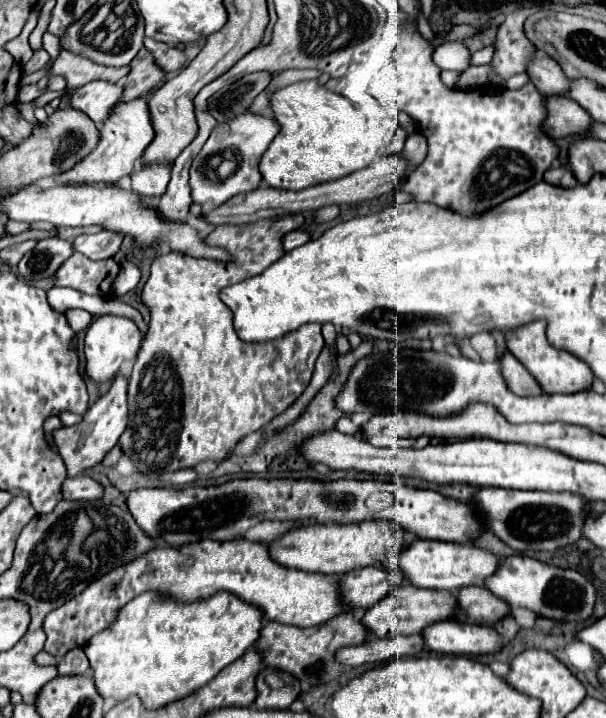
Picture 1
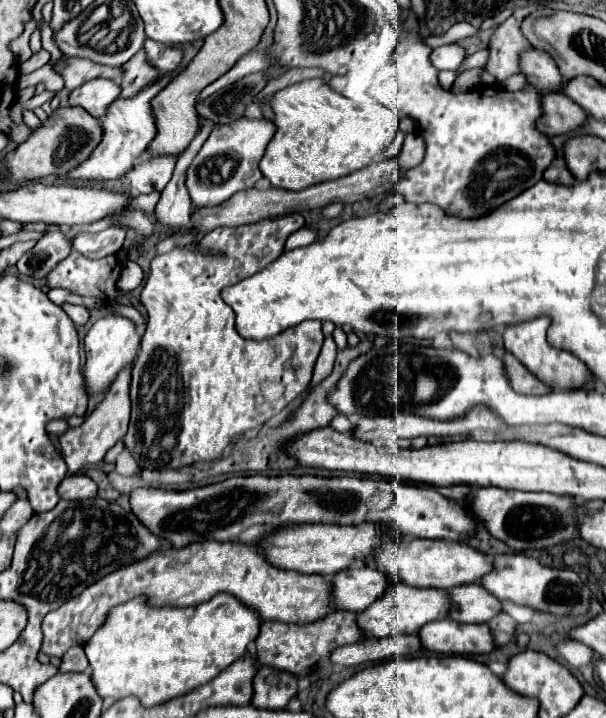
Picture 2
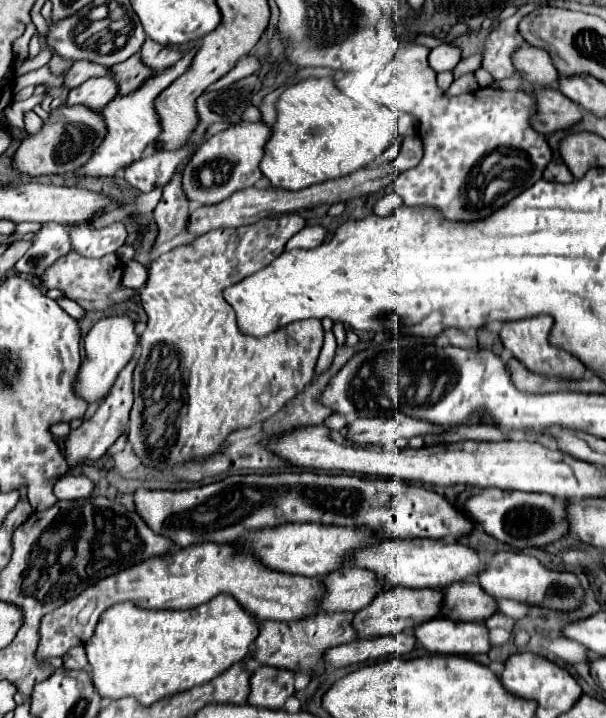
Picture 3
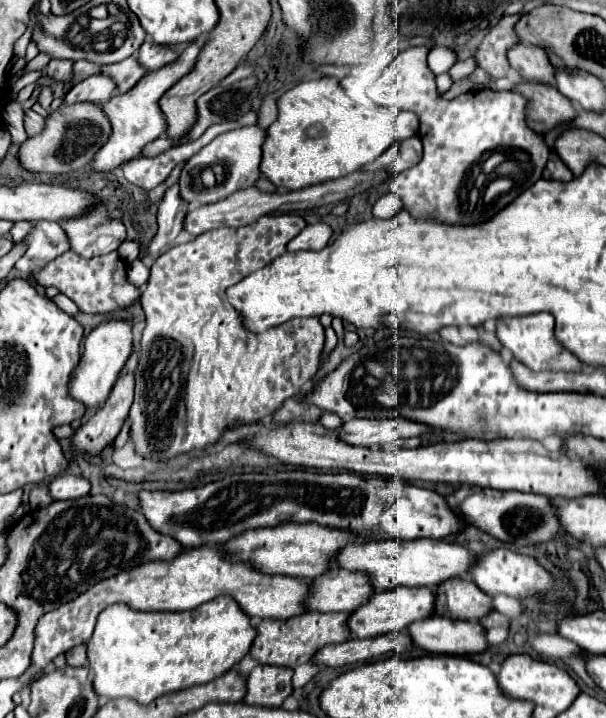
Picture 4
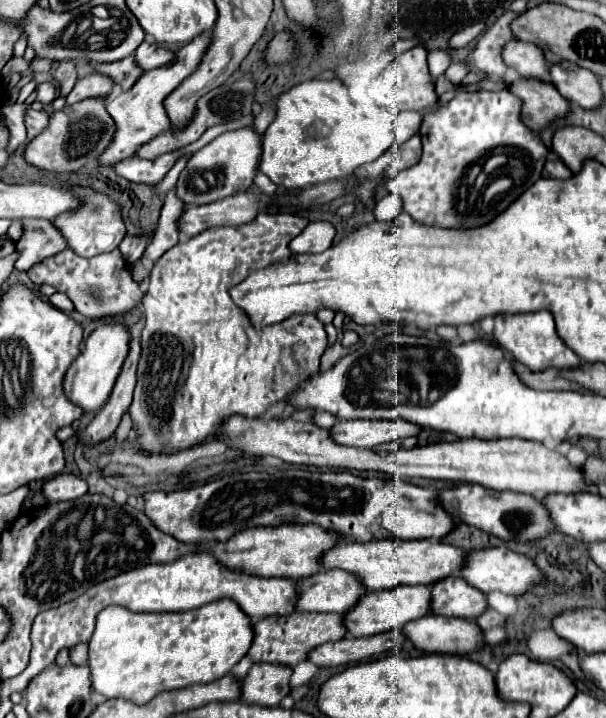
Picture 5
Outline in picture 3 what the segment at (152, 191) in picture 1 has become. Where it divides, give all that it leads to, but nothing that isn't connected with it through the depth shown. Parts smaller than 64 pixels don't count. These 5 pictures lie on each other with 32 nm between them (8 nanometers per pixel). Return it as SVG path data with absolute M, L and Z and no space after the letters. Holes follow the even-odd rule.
M192 144L180 148L178 152L154 152L152 156L146 156L144 160L130 164L124 170L126 180L138 192L150 192L154 188L162 188L170 182L180 160L184 160L184 156L190 154L192 154Z

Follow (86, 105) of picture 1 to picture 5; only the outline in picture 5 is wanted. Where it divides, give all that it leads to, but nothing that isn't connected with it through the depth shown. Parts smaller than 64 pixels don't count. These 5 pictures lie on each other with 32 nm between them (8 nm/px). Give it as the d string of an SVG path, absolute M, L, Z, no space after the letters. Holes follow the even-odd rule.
M92 72L76 82L72 92L66 96L66 104L74 104L80 100L88 100L88 98L108 98L112 88L114 88L112 78L100 72Z

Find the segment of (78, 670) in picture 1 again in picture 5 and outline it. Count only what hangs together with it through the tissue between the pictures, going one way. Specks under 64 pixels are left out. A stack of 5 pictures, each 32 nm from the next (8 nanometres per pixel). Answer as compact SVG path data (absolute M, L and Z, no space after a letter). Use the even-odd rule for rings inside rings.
M78 644L70 650L70 662L80 666L80 664L86 664L88 662L88 644Z

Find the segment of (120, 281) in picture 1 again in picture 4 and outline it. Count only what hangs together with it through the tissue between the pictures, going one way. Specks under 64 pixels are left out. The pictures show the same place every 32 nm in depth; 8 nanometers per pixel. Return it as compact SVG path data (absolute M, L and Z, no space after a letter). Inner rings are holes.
M134 260L128 264L128 280L132 280L132 284L136 284L138 288L148 280L150 268L142 262L142 260Z

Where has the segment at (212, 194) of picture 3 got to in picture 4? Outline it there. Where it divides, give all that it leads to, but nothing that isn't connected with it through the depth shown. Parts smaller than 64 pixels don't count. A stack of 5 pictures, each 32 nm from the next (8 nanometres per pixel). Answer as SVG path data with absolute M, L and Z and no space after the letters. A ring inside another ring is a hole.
M258 124L252 126L242 126L230 132L224 132L216 136L210 144L206 144L198 154L194 154L182 168L180 174L180 194L188 202L198 202L198 204L214 204L218 200L224 200L236 190L244 190L248 186L254 186L256 180L260 178L260 158L262 158L262 144L266 138L266 130L260 128ZM216 164L222 164L226 168L226 178L220 184L214 184L212 188L202 188L200 182L200 172L204 168L212 168Z

